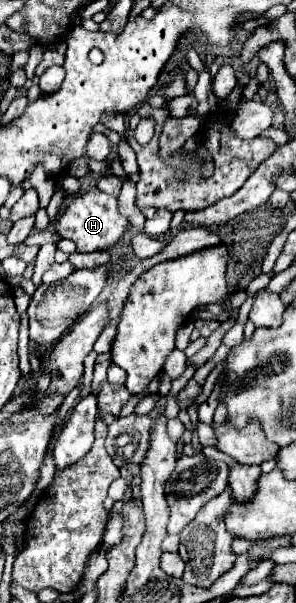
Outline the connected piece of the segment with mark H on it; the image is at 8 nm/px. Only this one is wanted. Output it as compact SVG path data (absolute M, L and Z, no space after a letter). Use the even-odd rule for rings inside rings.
M87 190L79 196L73 196L55 220L55 230L61 234L61 238L73 240L77 244L77 252L95 252L115 246L123 238L127 226L129 218L119 212L117 198L101 190Z

